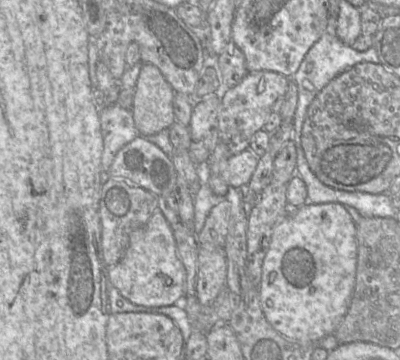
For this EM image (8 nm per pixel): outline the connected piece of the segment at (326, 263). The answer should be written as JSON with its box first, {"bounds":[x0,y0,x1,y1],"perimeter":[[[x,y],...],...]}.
{"bounds":[259,203,356,343],"perimeter":[[[310,203],[289,207],[286,216],[273,230],[262,264],[259,286],[260,304],[271,326],[294,343],[315,343],[334,334],[346,316],[356,283],[356,225],[341,203]]]}

